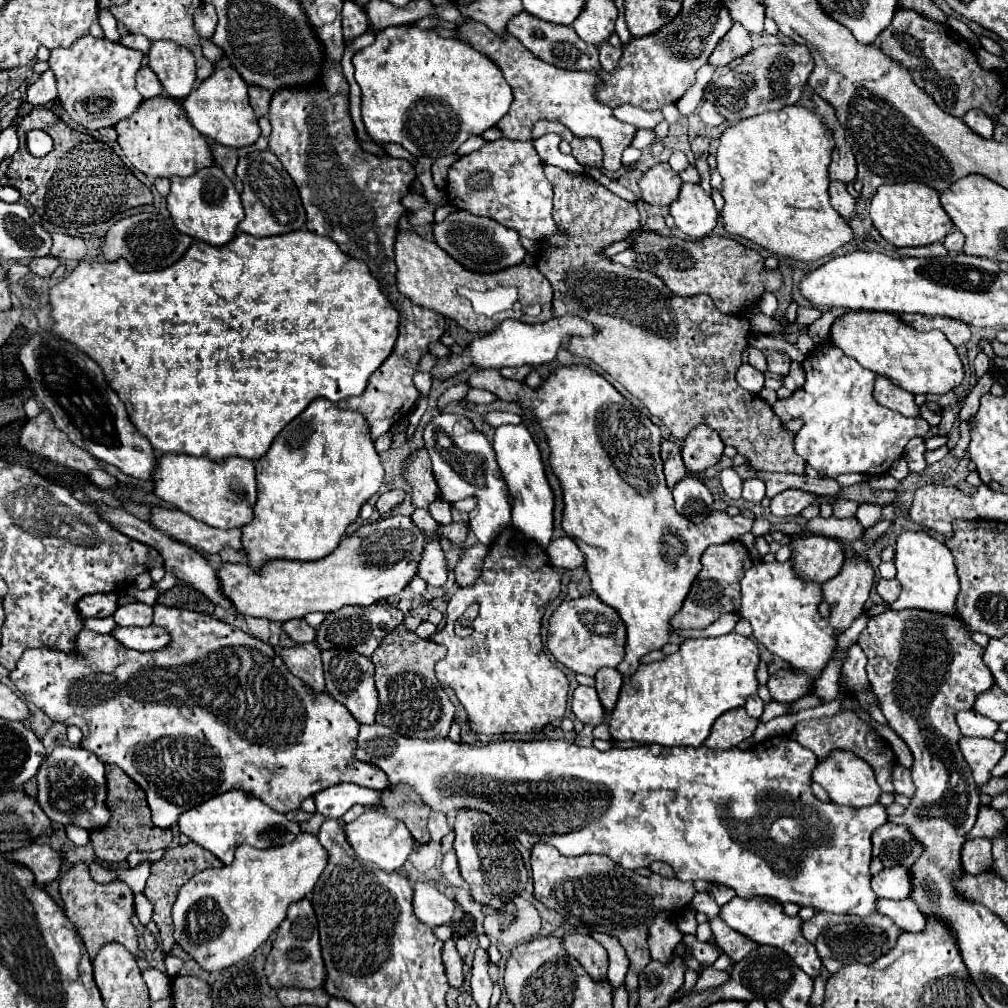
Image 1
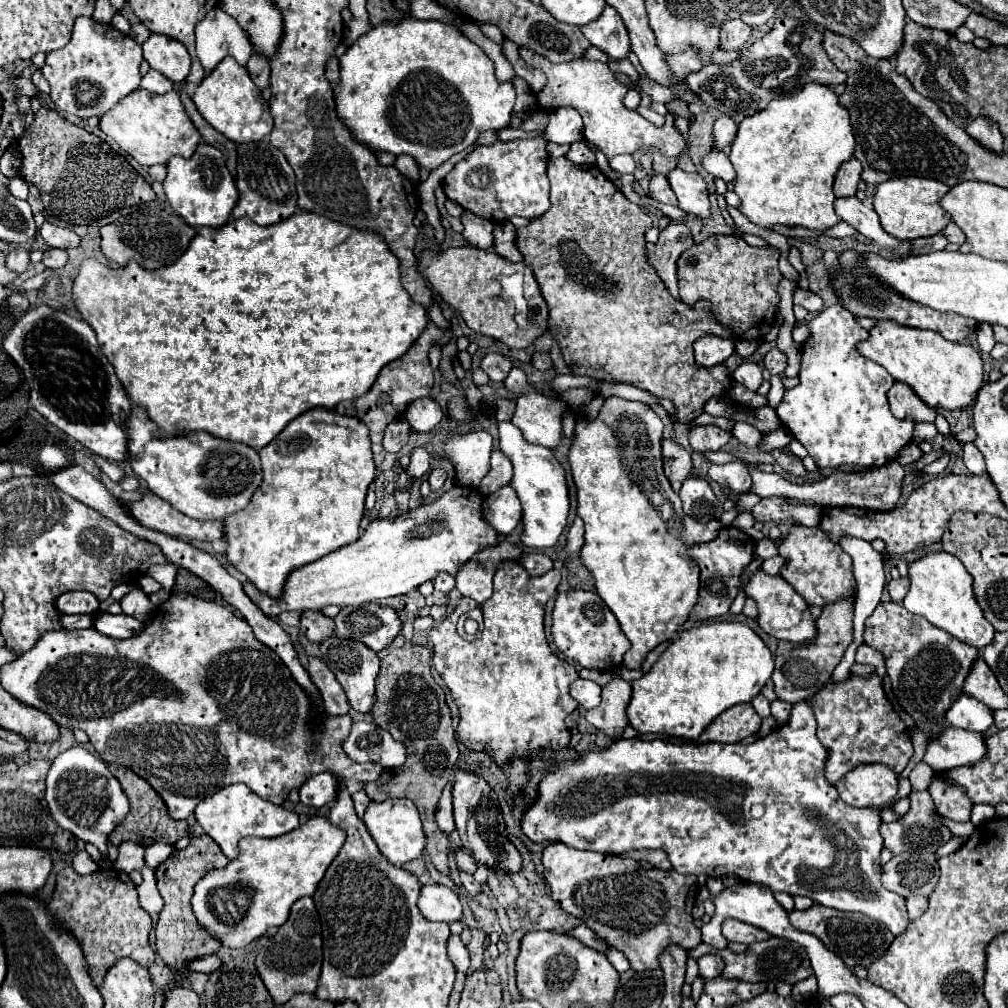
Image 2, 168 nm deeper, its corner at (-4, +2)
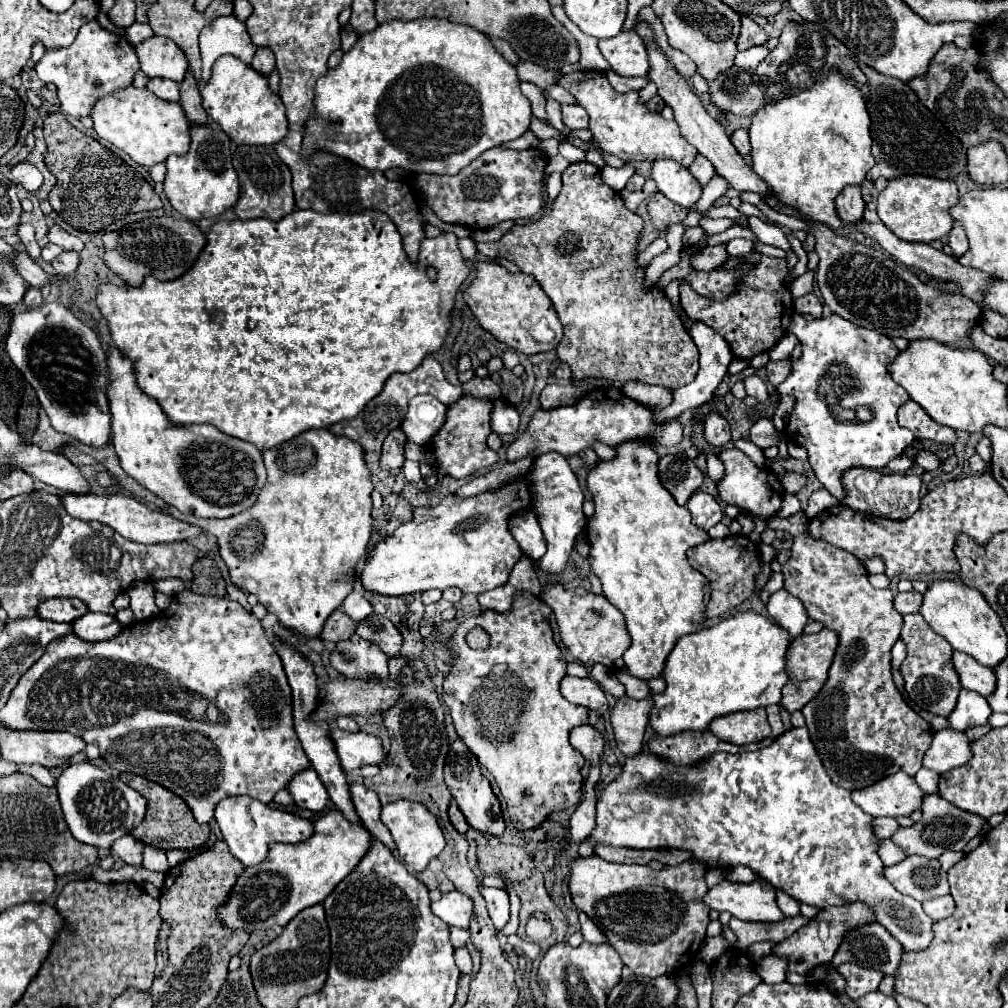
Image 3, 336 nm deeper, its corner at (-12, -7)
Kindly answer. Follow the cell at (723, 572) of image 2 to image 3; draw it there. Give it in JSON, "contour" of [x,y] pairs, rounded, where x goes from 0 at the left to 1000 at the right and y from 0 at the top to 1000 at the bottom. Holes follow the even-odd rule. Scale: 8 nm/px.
{"contour":[[[739,530],[733,532],[721,532],[721,534],[703,534],[701,538],[682,546],[684,560],[697,567],[705,577],[705,595],[701,599],[701,613],[715,611],[723,603],[733,601],[737,595],[741,595],[749,585],[749,573],[755,567],[755,556],[753,546],[747,536],[743,536]]]}

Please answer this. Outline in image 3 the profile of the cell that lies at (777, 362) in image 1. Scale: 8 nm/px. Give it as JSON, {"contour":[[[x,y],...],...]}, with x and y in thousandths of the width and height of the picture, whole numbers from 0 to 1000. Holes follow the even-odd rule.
{"contour":[[[773,357],[773,359],[761,359],[759,363],[761,367],[761,377],[767,381],[767,383],[773,383],[785,369],[785,359],[783,357]]]}

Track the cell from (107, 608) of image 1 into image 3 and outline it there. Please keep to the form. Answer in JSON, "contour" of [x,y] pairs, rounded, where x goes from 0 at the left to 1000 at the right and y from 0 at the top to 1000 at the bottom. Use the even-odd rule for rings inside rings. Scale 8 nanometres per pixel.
{"contour":[[[49,593],[37,601],[37,611],[51,617],[72,617],[84,607],[88,607],[84,599],[72,593]]]}

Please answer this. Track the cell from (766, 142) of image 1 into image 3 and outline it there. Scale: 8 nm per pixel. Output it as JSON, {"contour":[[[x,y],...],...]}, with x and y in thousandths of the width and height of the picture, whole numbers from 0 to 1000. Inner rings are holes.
{"contour":[[[824,67],[820,77],[809,81],[805,87],[753,107],[747,113],[743,135],[747,147],[747,169],[763,183],[767,190],[767,194],[759,200],[781,214],[797,214],[816,220],[828,228],[834,226],[834,218],[830,218],[828,212],[828,194],[842,183],[854,183],[858,173],[868,165],[862,127],[864,117],[856,91],[850,87],[850,79],[846,75],[838,75],[830,67]]]}

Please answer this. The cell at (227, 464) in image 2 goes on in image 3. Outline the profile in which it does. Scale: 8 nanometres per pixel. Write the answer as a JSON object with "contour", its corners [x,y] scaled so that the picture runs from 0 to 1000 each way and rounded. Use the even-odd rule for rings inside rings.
{"contour":[[[118,345],[106,349],[112,444],[124,470],[162,494],[184,512],[225,514],[247,504],[263,480],[263,462],[255,442],[223,433],[211,421],[172,421],[158,399],[146,393],[134,375],[134,365]]]}

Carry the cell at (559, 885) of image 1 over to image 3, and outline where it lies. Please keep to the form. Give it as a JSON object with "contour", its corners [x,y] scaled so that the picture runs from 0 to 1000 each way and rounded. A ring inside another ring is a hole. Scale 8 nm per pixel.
{"contour":[[[594,849],[584,851],[572,851],[566,857],[566,889],[570,899],[580,905],[600,927],[602,935],[612,940],[616,952],[620,958],[624,958],[630,966],[650,970],[656,966],[670,966],[678,958],[686,954],[686,942],[688,950],[691,948],[697,933],[703,911],[703,899],[697,897],[697,887],[703,883],[699,877],[699,855],[695,853],[682,853],[672,859],[658,859],[656,863],[648,863],[646,859],[638,857],[608,857],[600,855]]]}

